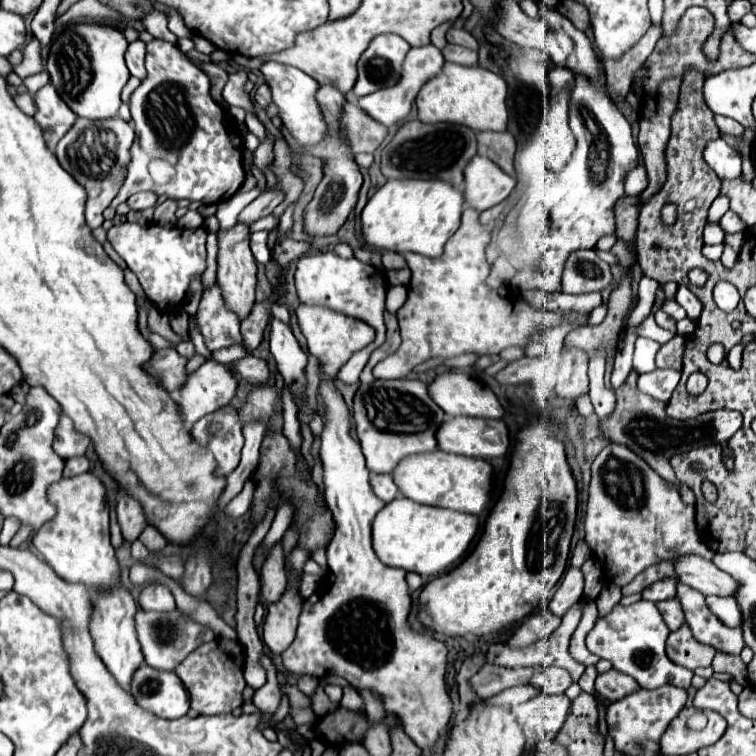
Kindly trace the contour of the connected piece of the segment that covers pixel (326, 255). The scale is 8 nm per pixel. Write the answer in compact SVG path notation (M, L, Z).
M314 252L314 254L304 254L298 262L296 262L296 292L302 304L310 304L310 306L324 306L336 312L342 312L346 316L354 316L362 322L366 322L368 326L372 326L376 330L376 340L374 344L370 344L368 348L362 350L362 354L354 354L346 366L340 370L338 378L344 380L346 384L356 384L360 380L360 374L370 358L370 354L384 344L386 338L386 326L384 326L384 296L386 296L387 287L384 284L384 272L358 262L354 258L344 260L340 256L336 256L334 252Z

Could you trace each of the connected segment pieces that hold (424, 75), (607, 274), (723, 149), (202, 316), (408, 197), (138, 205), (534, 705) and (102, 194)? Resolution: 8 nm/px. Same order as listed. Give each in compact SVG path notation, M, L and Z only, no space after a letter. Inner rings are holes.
M432 44L428 46L422 46L422 48L412 48L406 58L404 58L404 64L402 64L402 76L398 80L398 84L394 86L388 86L388 88L382 88L382 90L376 90L374 94L368 94L368 96L362 96L358 100L358 106L362 106L362 110L366 110L370 116L374 116L378 122L382 122L384 126L392 126L392 124L398 124L402 122L402 118L408 116L410 108L412 108L412 102L414 98L418 96L422 84L430 78L434 78L436 74L442 72L442 66L444 66L444 58L440 54L440 50Z
M578 250L570 254L566 262L562 286L566 294L602 292L608 286L612 286L610 266L604 260L600 260L594 250Z
M718 138L710 142L704 150L704 158L710 164L710 168L718 174L722 180L734 180L742 174L742 158L740 154L726 144L726 140Z
M212 284L204 290L196 312L196 326L204 336L204 344L210 352L242 342L240 336L240 318L234 314L224 298L218 284Z
M388 180L366 202L360 214L362 238L370 248L392 252L416 252L422 256L442 254L442 246L458 230L464 194L438 180Z
M138 192L134 196L130 196L126 202L130 206L130 210L144 210L144 208L152 208L156 206L156 194L152 192Z
M540 692L536 698L524 702L516 714L518 722L526 736L540 740L542 736L554 738L566 716L570 712L570 698L566 694L544 694Z
M120 116L108 120L88 120L78 118L74 126L66 132L66 136L56 146L56 158L60 166L84 186L86 198L86 224L90 228L102 226L102 212L108 208L112 198L118 194L124 178L126 164L130 162L130 146L134 142L134 126L132 122L122 120Z

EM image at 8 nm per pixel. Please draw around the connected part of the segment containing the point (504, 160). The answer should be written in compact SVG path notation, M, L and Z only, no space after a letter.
M478 132L478 154L490 158L506 174L514 176L514 152L516 142L510 132Z

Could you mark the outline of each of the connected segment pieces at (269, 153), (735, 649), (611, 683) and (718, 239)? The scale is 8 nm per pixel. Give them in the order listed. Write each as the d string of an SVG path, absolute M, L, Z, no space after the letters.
M266 130L266 139L263 143L259 145L259 147L254 151L253 163L257 168L262 172L262 176L264 176L264 167L270 164L274 159L273 146L275 143L275 139Z
M678 586L676 598L682 604L686 624L690 626L694 638L702 644L712 646L716 652L724 654L740 654L744 648L742 630L728 628L726 624L718 622L710 610L706 610L704 594L690 588L690 586Z
M614 668L596 678L596 690L602 696L606 696L610 702L616 702L616 700L624 698L626 694L632 694L638 688L640 686L638 686L638 682L634 682L634 678L630 678L628 674L622 674Z
M708 224L704 228L704 242L706 244L722 244L722 240L724 240L724 232L720 230L718 224Z

